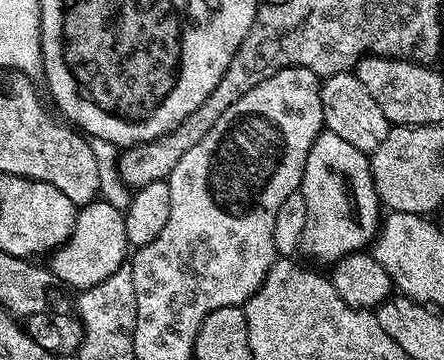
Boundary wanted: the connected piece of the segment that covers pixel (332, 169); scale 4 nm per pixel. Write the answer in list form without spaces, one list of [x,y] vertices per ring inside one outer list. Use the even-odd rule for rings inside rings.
[[[320,132],[305,162],[301,191],[309,210],[305,234],[301,234],[302,255],[331,266],[342,256],[352,256],[374,241],[381,227],[381,201],[375,193],[368,153],[349,146],[349,142],[337,138],[337,134]]]

